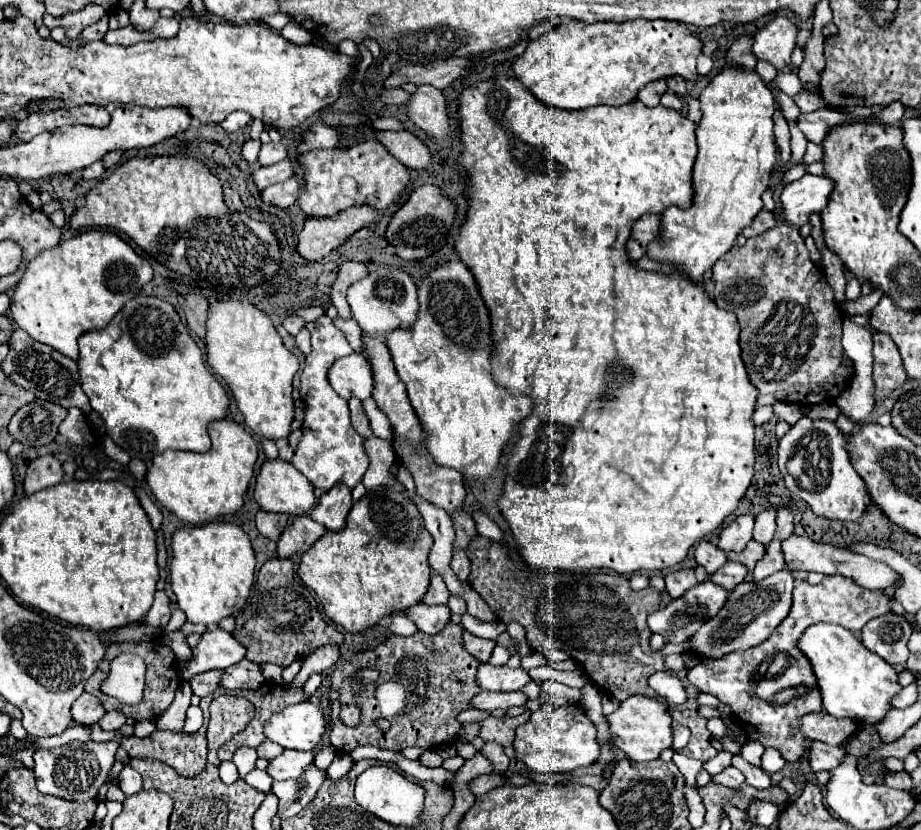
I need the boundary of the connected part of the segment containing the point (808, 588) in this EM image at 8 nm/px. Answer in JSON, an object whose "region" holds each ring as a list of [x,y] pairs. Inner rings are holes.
{"region":[[[827,575],[819,585],[797,581],[791,611],[767,641],[743,653],[731,653],[721,659],[701,659],[697,667],[689,669],[687,677],[697,689],[715,695],[723,705],[731,707],[749,741],[779,749],[785,761],[797,761],[805,753],[809,741],[801,731],[795,737],[789,735],[791,721],[799,721],[803,715],[823,709],[813,669],[807,657],[795,647],[799,635],[819,621],[839,623],[849,631],[861,631],[867,621],[887,611],[891,611],[891,607],[883,591],[867,591],[841,575]]]}

